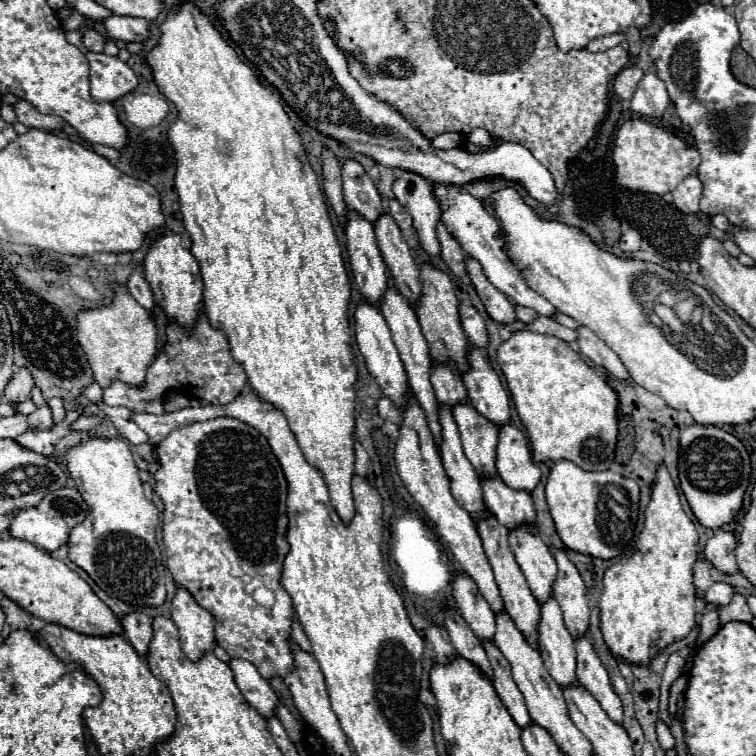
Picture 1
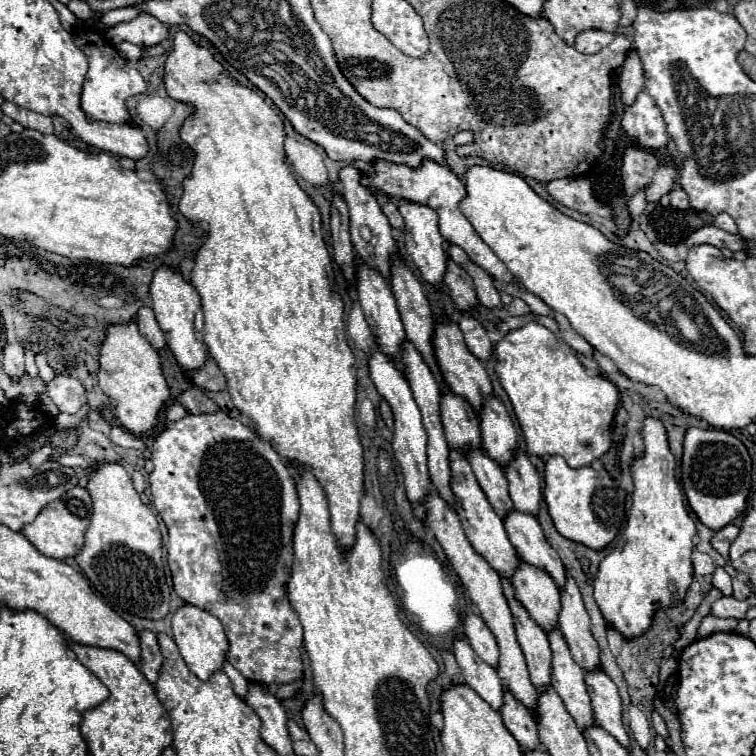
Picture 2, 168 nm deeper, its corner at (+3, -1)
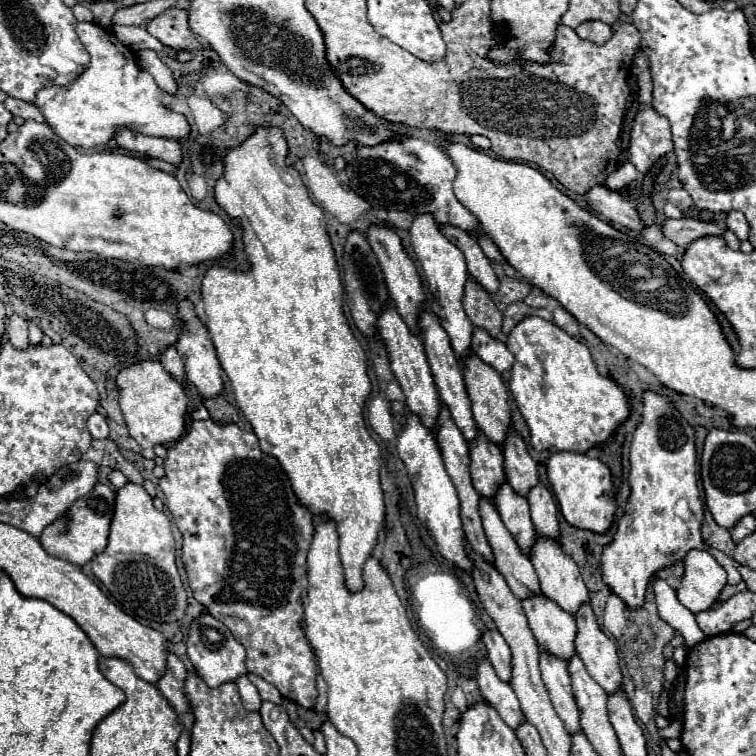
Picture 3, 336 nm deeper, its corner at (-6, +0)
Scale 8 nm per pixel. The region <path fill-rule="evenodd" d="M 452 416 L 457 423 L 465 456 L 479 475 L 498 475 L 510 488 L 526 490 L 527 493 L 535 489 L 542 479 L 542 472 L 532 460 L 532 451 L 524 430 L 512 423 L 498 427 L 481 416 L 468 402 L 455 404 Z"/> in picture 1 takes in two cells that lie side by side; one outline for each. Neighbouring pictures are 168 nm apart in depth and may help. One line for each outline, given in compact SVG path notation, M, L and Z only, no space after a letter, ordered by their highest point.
M459 402L452 407L452 416L457 423L465 456L479 475L496 476L496 446L499 427L484 418L468 402Z
M512 423L499 427L495 467L507 486L527 493L532 492L542 479L541 470L532 460L524 430Z

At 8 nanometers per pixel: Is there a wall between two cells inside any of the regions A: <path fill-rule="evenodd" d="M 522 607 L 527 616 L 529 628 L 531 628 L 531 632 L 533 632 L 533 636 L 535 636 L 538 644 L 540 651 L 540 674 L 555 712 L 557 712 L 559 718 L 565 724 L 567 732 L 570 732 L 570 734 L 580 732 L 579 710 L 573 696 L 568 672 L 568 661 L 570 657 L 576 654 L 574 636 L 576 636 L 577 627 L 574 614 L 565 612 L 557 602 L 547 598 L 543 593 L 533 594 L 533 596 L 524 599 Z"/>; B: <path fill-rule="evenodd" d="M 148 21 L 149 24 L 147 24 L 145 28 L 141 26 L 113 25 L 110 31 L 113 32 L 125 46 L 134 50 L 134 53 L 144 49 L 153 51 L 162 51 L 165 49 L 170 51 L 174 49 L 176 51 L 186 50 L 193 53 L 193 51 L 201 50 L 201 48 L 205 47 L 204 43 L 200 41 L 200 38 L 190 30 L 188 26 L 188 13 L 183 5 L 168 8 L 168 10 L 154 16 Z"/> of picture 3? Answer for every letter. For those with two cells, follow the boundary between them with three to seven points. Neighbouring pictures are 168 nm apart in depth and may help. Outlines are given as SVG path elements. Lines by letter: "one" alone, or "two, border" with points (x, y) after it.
A: two, border (540, 651), (548, 651), (567, 661)
B: two, border (144, 29), (156, 37), (167, 48)

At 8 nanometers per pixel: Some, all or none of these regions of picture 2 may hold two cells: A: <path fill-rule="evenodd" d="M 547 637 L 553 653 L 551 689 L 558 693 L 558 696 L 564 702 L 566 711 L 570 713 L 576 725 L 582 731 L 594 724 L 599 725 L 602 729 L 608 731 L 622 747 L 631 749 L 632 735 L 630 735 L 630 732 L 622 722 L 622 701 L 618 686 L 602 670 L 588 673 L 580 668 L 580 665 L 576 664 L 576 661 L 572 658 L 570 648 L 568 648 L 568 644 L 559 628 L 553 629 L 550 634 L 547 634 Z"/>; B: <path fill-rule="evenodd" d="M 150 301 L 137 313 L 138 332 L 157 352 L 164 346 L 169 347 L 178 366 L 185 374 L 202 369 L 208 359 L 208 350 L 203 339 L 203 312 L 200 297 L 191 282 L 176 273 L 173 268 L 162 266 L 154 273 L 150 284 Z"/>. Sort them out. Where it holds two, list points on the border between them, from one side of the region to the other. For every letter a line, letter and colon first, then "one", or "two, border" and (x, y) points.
A: two, border (587, 672), (584, 675), (584, 682), (590, 697), (595, 723)
B: two, border (149, 303), (157, 324), (167, 345)

